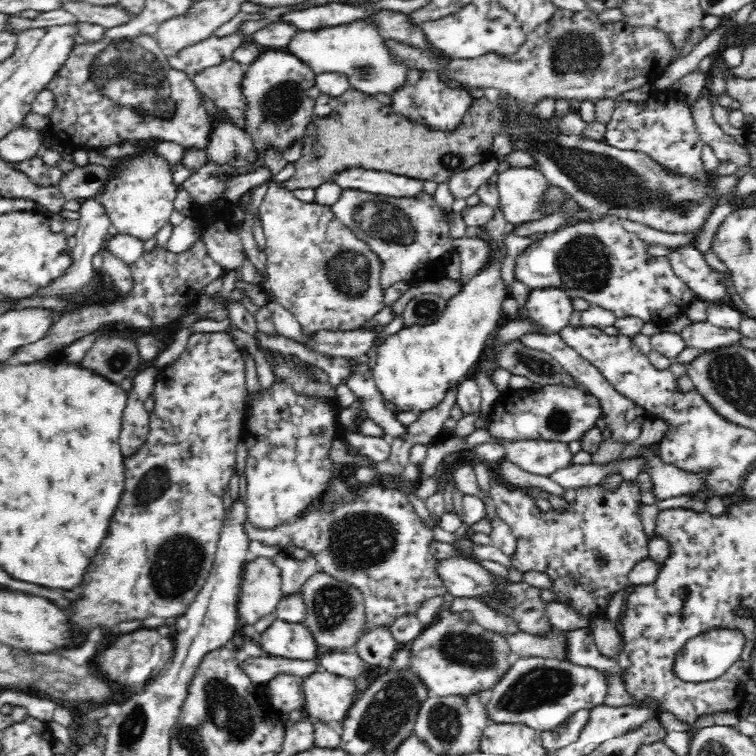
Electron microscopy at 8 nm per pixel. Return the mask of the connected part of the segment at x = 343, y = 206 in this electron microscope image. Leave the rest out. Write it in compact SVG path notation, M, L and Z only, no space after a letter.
M342 189L338 201L331 205L332 214L345 224L354 235L370 247L370 250L378 255L380 272L378 287L382 290L390 288L394 283L414 281L434 282L437 277L445 274L445 268L453 264L456 258L454 238L450 235L448 225L448 213L438 207L434 197L425 191L418 192L416 196L375 195L354 189Z

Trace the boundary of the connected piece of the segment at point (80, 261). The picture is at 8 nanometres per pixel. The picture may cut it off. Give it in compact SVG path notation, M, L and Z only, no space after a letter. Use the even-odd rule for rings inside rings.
M95 198L82 200L82 206L79 210L79 227L76 234L78 244L73 249L73 266L65 272L65 275L54 282L52 286L46 287L45 290L40 290L37 298L50 297L50 296L71 296L81 294L82 288L89 283L96 272L92 268L93 256L101 252L110 237L108 228L112 226L110 217L107 215L105 207L100 204Z

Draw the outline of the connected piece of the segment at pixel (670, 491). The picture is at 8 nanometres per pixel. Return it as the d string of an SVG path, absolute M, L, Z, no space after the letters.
M643 445L640 452L640 457L652 467L646 475L652 478L658 501L694 493L695 490L703 488L699 476L687 476L686 472L680 471L672 464L663 464L654 452L648 450L648 445Z

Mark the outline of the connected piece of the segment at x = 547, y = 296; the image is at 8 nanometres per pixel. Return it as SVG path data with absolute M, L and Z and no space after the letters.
M559 288L531 289L524 308L525 315L550 333L558 333L568 326L572 312L570 297Z

